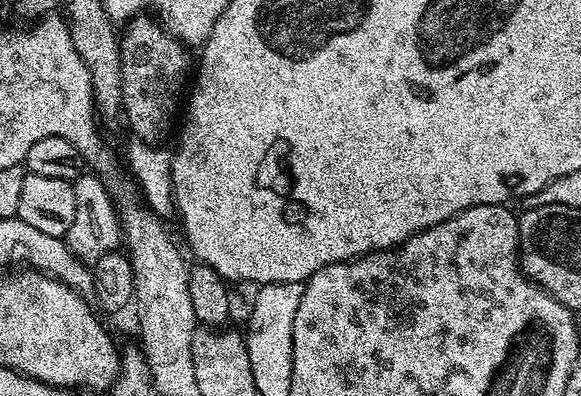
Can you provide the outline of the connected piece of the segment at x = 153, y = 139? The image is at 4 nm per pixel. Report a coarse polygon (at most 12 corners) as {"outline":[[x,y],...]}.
{"outline":[[154,18],[119,35],[121,109],[145,145],[173,125],[188,48]]}

